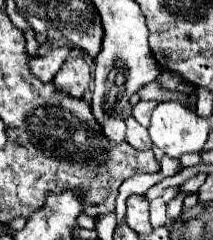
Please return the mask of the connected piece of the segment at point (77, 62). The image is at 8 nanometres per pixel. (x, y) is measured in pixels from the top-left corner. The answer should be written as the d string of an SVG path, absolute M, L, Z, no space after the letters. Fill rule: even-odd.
M69 56L63 62L61 70L55 74L53 86L61 94L67 94L73 98L83 98L83 94L89 88L89 80L91 80L91 70L89 70L89 64L85 62L85 58Z

